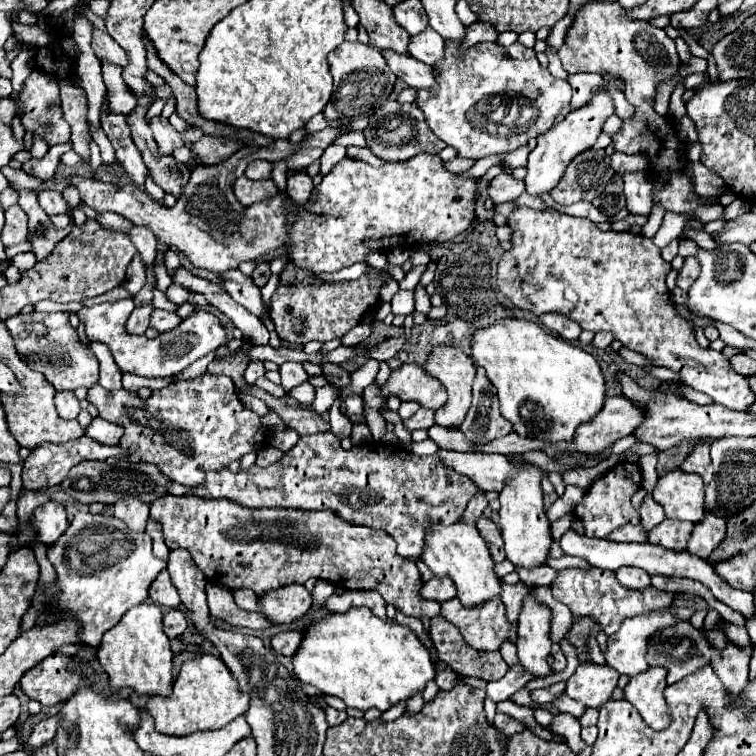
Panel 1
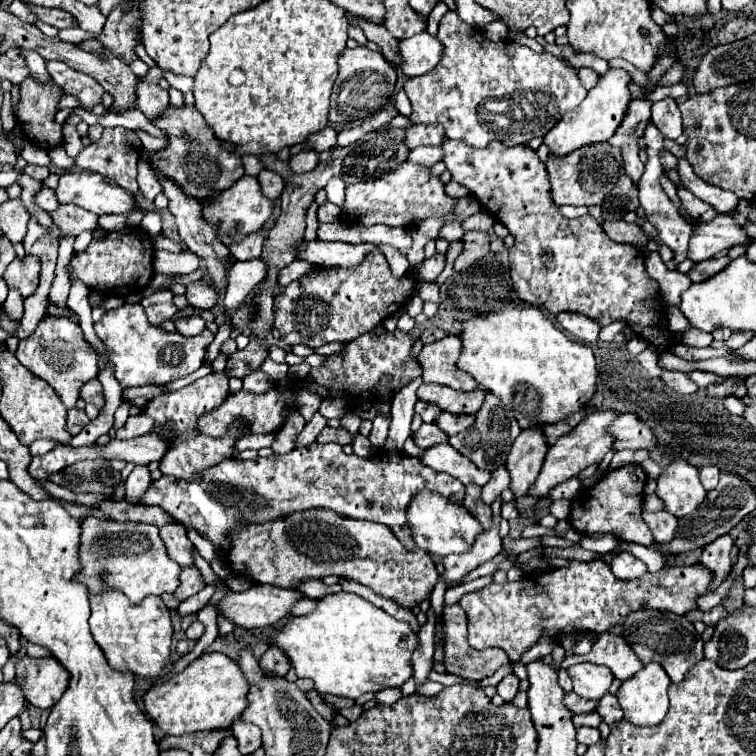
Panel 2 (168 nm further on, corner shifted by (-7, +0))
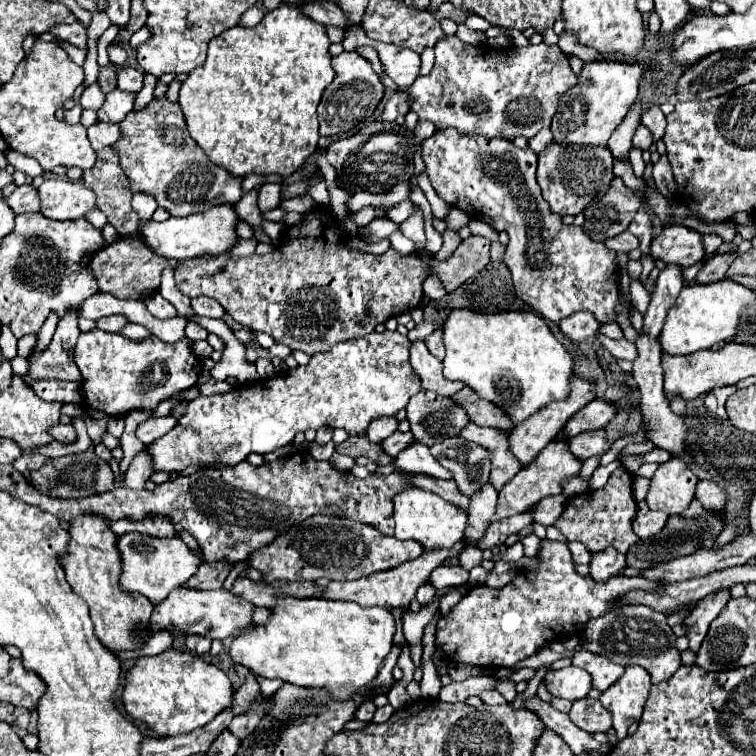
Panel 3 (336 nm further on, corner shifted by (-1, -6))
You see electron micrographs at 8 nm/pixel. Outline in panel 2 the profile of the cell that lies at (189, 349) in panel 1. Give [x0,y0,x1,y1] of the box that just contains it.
[94,303,214,387]

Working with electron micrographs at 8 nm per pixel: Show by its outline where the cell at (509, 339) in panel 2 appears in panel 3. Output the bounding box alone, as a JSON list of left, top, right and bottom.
[442,309,574,425]

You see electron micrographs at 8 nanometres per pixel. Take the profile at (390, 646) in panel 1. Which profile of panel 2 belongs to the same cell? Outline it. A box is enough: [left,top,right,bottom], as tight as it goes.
[270,591,418,699]

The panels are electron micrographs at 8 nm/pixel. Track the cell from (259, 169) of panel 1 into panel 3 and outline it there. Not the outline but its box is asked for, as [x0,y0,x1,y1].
[258,183,280,211]

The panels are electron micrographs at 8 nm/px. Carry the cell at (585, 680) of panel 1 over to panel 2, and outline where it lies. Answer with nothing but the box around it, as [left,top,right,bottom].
[570,663,614,701]

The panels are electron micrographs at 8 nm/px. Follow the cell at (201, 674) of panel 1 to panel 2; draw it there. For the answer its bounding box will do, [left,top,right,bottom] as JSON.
[146,653,248,735]

